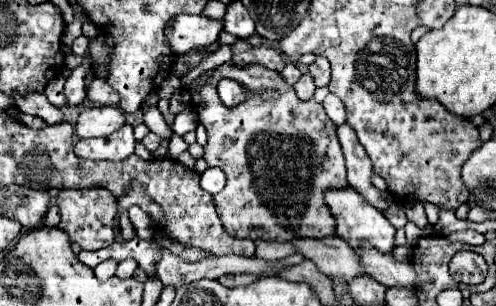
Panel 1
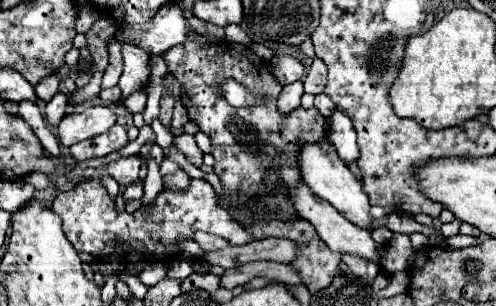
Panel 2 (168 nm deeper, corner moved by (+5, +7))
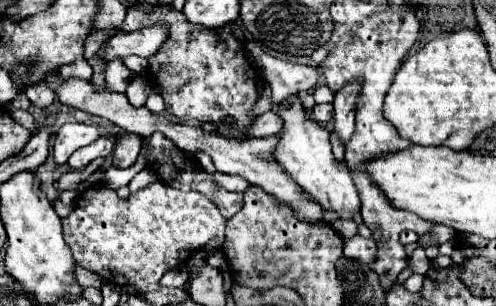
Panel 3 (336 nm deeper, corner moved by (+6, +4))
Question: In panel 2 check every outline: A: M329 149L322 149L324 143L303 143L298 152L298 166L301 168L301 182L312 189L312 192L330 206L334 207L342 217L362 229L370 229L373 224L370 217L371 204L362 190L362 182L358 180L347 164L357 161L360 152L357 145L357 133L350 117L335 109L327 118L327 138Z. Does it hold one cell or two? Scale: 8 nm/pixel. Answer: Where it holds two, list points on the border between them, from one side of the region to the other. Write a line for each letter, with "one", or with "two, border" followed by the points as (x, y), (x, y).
A: two, border (328, 143), (330, 142), (333, 145), (337, 154), (347, 163)

